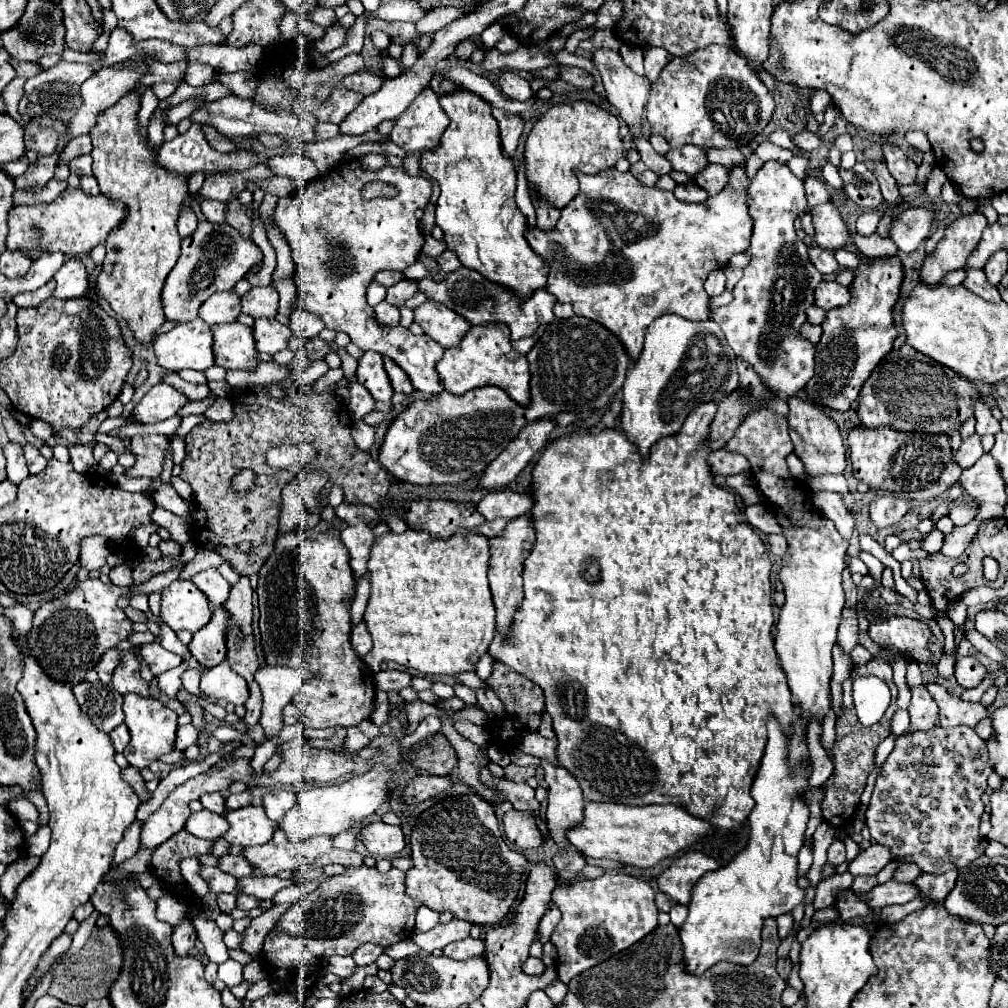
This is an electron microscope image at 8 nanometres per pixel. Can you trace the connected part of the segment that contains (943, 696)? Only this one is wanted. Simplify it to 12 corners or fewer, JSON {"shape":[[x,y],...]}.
{"shape":[[941,683],[927,689],[939,705],[939,725],[975,727],[987,717],[981,703],[951,697]]}

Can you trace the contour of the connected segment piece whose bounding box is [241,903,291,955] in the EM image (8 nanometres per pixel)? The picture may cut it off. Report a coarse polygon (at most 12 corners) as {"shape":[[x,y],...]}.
{"shape":[[275,905],[245,929],[241,951],[259,955],[265,935],[291,905]]}

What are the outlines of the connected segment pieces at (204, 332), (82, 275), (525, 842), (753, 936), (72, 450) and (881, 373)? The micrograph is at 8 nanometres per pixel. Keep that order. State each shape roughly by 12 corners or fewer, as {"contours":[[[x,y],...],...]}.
{"contours":[[[199,317],[153,341],[167,371],[213,365],[213,337]],[[67,259],[53,275],[57,299],[75,299],[89,287],[85,265]],[[517,809],[503,815],[503,831],[519,849],[543,845],[533,817]],[[789,737],[753,781],[747,847],[691,891],[683,965],[749,965],[767,917],[803,901],[809,821]],[[69,445],[75,471],[91,471],[93,445]],[[903,343],[859,391],[865,427],[951,435],[981,397]]]}

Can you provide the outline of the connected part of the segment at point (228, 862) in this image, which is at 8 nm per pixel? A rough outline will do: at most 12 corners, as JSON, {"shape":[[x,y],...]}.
{"shape":[[243,855],[219,857],[217,867],[237,877],[257,875]]}

